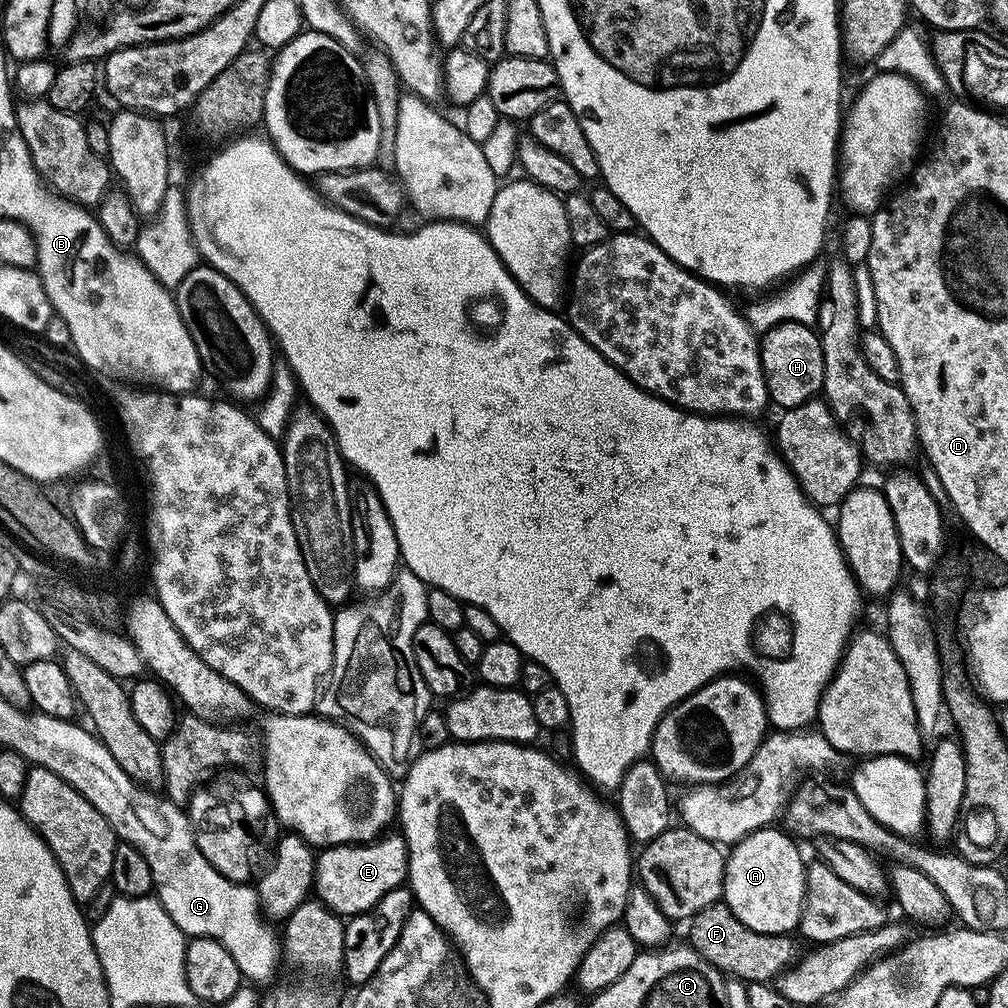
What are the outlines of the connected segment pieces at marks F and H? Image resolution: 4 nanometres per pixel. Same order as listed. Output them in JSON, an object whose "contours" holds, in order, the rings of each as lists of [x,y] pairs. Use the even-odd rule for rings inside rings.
{"contours":[[[[723,902],[710,906],[702,910],[702,914],[692,917],[690,927],[692,927],[691,948],[718,971],[731,974],[749,986],[772,984],[798,960],[796,944],[792,941],[791,935],[758,934],[747,928]]],[[[777,324],[767,329],[760,341],[760,358],[768,394],[773,405],[780,410],[800,408],[807,404],[824,386],[824,351],[820,336],[812,333],[807,324]]]]}

